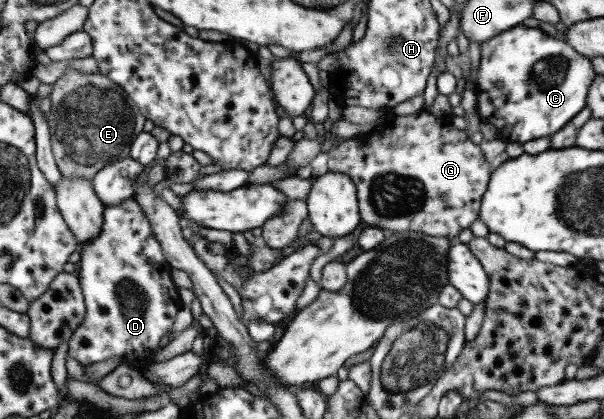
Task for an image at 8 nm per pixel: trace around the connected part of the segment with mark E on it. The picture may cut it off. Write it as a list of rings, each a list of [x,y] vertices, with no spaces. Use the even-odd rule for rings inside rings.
[[[67,69],[52,86],[53,90],[49,94],[51,108],[45,118],[50,134],[50,148],[60,175],[91,180],[104,166],[128,157],[135,136],[143,132],[145,119],[115,82],[101,74],[82,74],[77,69]]]

